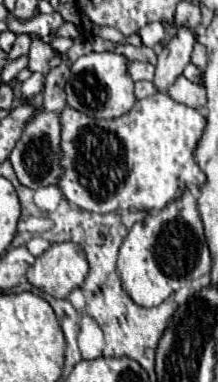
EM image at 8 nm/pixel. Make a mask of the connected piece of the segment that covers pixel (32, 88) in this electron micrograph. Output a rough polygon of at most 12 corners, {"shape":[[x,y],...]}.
{"shape":[[40,73],[21,85],[21,100],[29,101],[43,88]]}

